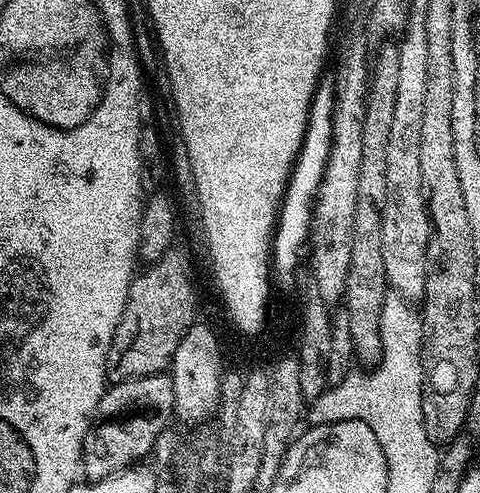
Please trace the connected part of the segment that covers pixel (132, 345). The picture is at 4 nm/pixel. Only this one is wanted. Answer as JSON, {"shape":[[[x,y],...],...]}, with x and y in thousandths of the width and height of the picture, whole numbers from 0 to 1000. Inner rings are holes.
{"shape":[[[358,525],[325,544],[308,540],[300,550],[288,552],[269,578],[265,615],[256,623],[248,663],[240,663],[227,726],[219,738],[221,767],[242,777],[342,759],[360,738],[365,704],[373,704],[381,680],[390,680],[390,671],[410,649],[410,594],[402,588],[402,570],[381,531]]]}

